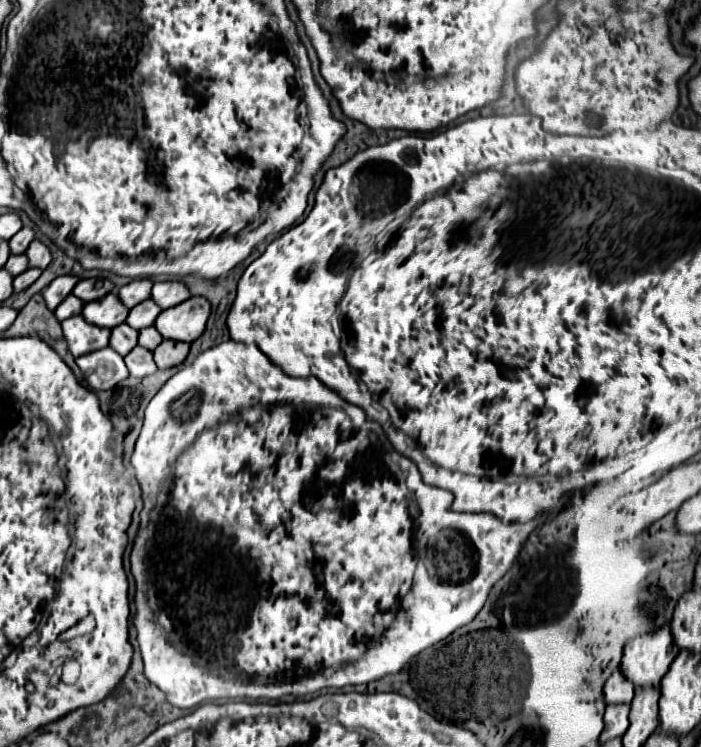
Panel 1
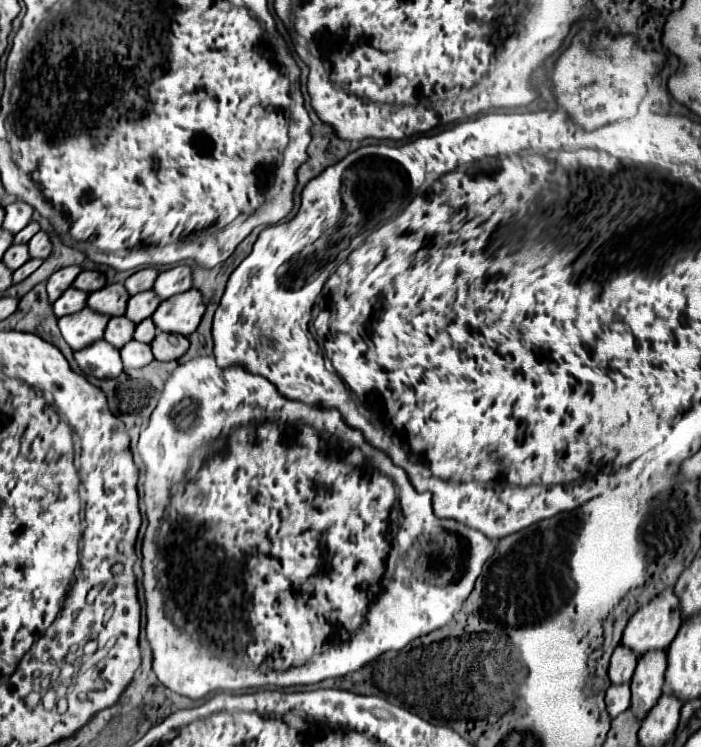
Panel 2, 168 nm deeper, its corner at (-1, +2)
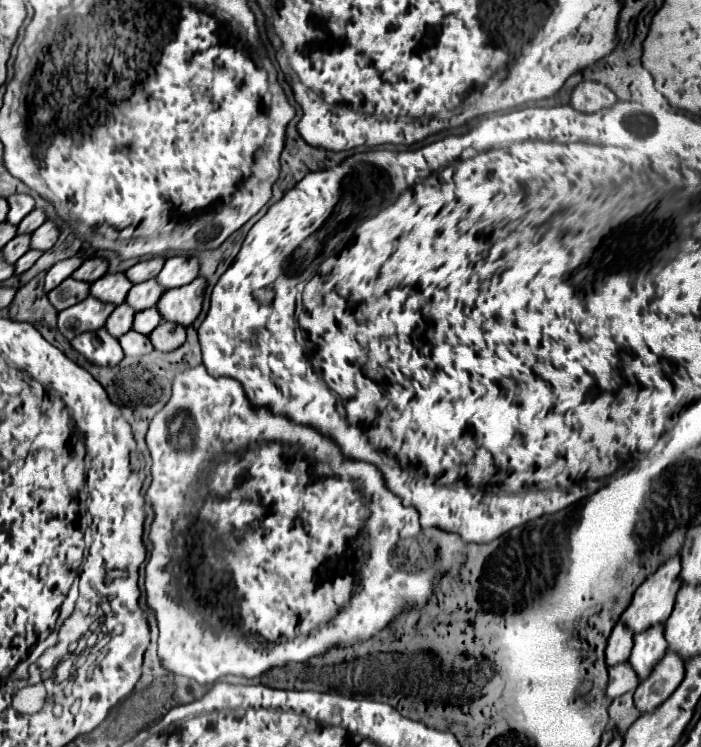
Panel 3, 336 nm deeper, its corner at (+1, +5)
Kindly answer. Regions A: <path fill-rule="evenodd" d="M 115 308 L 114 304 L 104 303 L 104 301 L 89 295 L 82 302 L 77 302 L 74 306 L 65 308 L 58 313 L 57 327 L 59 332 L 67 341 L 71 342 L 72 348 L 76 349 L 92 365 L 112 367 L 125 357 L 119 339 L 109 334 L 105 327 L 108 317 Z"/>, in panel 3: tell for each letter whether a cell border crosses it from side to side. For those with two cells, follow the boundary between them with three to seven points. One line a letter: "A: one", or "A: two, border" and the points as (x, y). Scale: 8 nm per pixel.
A: two, border (104, 327), (101, 326), (90, 331), (83, 331), (70, 341)

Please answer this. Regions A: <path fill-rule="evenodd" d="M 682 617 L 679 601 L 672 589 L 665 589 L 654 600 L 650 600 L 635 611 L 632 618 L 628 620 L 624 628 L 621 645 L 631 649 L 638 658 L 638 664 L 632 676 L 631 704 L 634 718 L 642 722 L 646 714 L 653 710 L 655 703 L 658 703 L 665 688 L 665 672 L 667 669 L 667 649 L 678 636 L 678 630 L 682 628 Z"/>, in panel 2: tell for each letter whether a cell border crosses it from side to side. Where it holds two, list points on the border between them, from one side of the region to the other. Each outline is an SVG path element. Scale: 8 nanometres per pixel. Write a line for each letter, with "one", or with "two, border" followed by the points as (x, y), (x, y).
A: two, border (666, 650), (651, 650), (638, 658)

